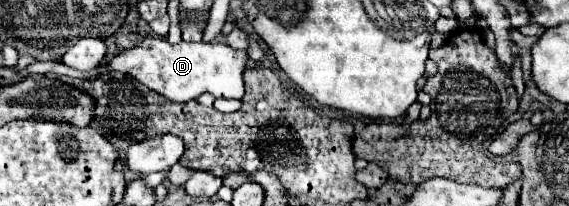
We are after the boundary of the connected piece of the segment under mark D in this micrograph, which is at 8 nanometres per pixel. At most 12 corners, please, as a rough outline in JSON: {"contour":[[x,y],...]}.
{"contour":[[143,39],[105,70],[35,61],[21,80],[121,71],[187,103],[243,97],[247,53],[225,43]]}

